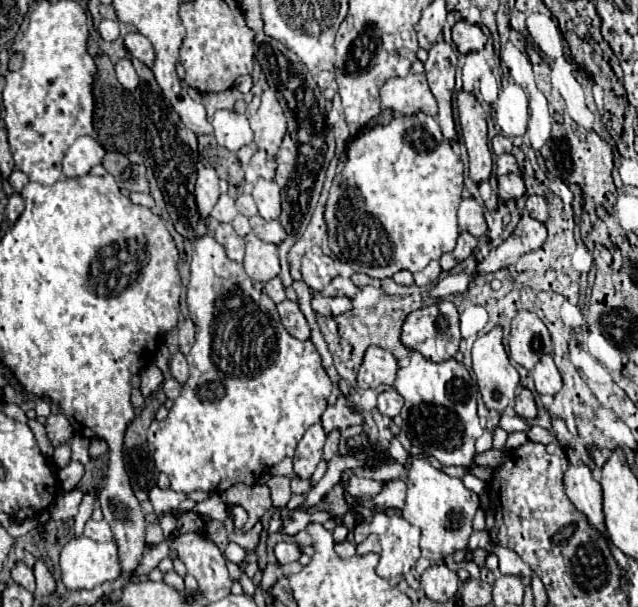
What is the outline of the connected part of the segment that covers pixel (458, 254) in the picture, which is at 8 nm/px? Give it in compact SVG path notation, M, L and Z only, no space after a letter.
M462 232L458 236L458 244L456 244L452 256L456 258L456 262L462 262L462 260L466 260L474 252L474 248L476 248L476 238L470 236L468 232Z

